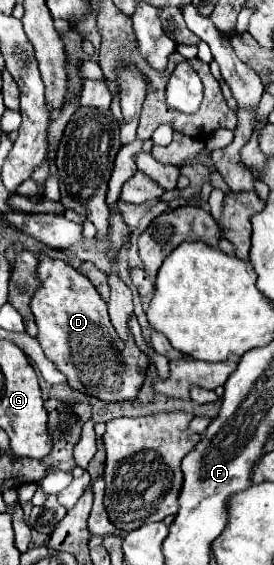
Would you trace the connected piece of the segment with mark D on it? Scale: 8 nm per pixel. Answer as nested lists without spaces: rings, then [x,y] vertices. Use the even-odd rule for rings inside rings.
[[[41,255],[37,271],[43,283],[31,301],[31,311],[39,327],[37,339],[45,355],[55,361],[57,369],[61,369],[67,377],[71,389],[97,397],[105,403],[137,399],[151,361],[135,345],[131,331],[127,343],[123,343],[109,321],[107,303],[69,263]]]

